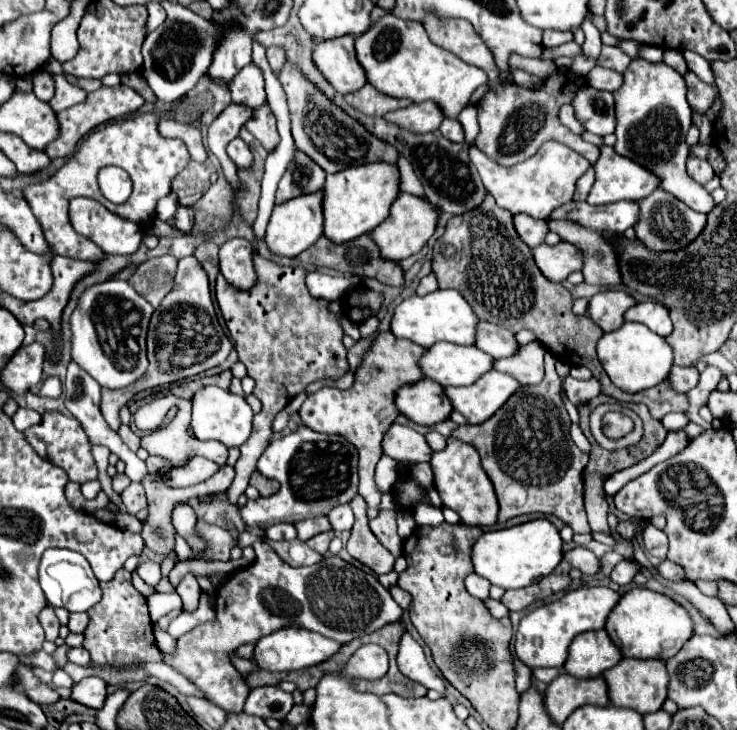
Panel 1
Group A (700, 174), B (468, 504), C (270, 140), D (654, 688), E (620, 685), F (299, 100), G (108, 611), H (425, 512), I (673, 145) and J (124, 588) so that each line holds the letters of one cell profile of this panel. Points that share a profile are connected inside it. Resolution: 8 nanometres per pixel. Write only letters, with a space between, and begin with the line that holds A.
A
B
C
D E
F
G J
H
I

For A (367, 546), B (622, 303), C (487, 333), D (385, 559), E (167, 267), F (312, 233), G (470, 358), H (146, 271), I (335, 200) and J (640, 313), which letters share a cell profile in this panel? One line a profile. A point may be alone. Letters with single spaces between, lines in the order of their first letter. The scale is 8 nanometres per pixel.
A D
B
C
E H
F
G
I
J

